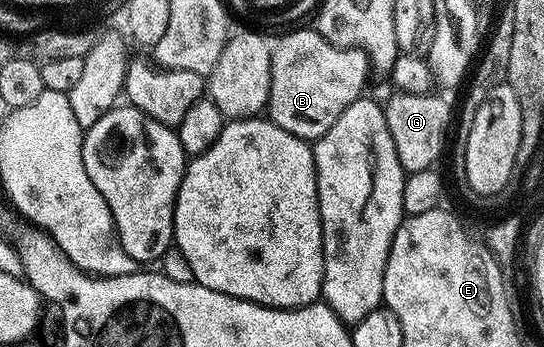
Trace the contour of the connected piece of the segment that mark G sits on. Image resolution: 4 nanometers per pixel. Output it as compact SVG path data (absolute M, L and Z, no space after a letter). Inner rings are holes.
M394 93L390 100L385 100L388 133L392 133L392 145L396 145L396 157L403 172L409 173L434 167L446 147L446 130L450 127L450 107L440 96L434 94Z

